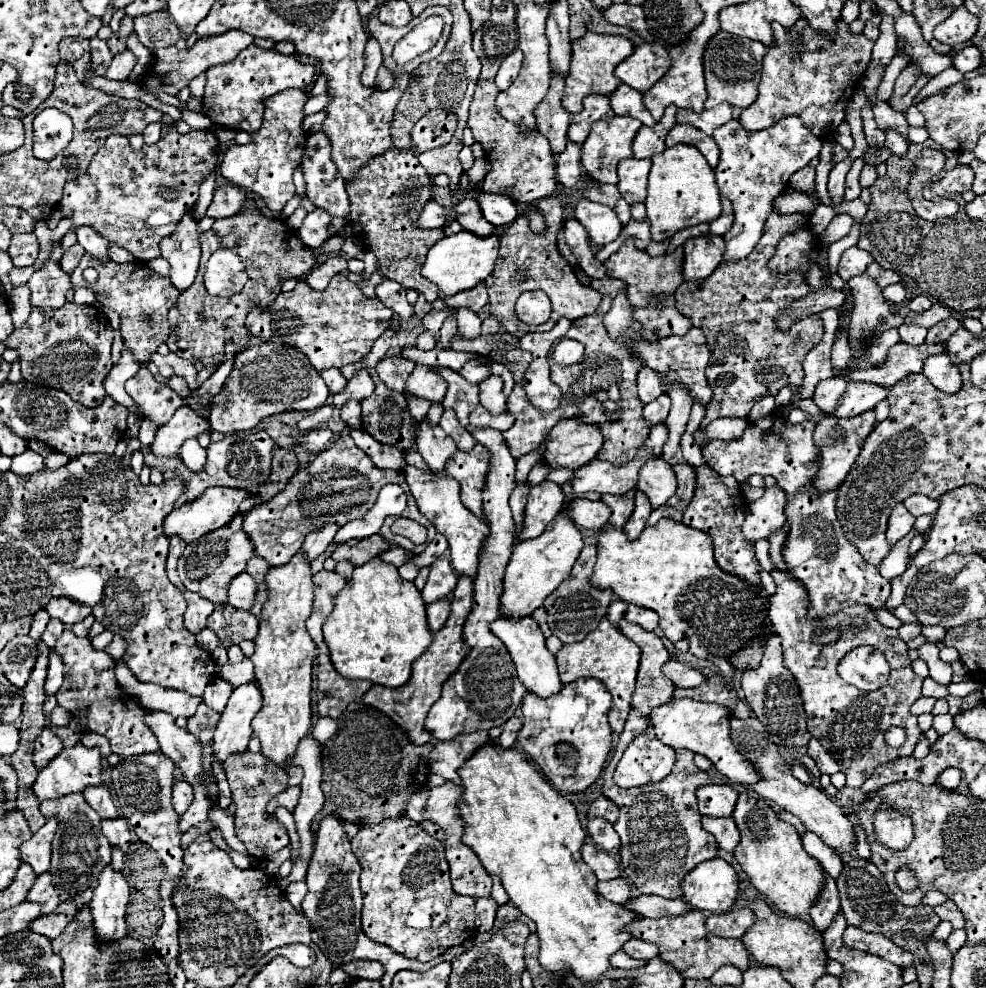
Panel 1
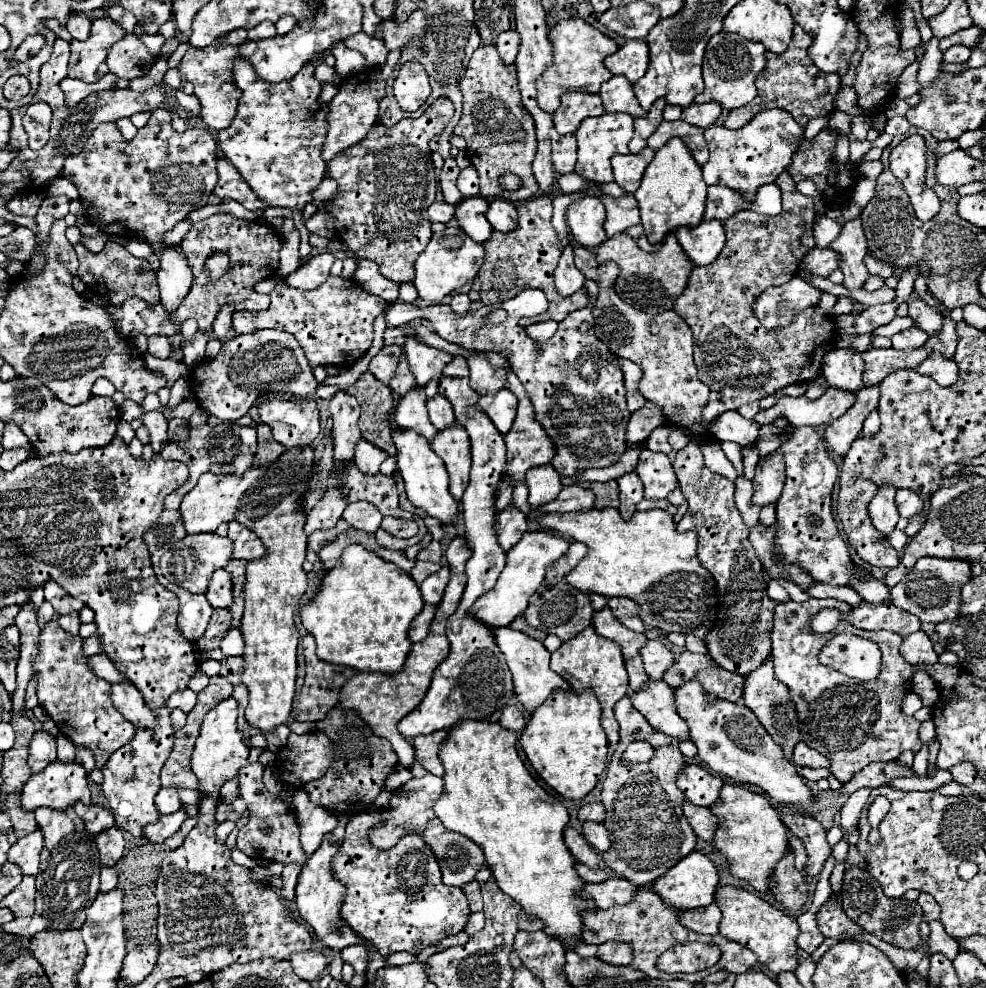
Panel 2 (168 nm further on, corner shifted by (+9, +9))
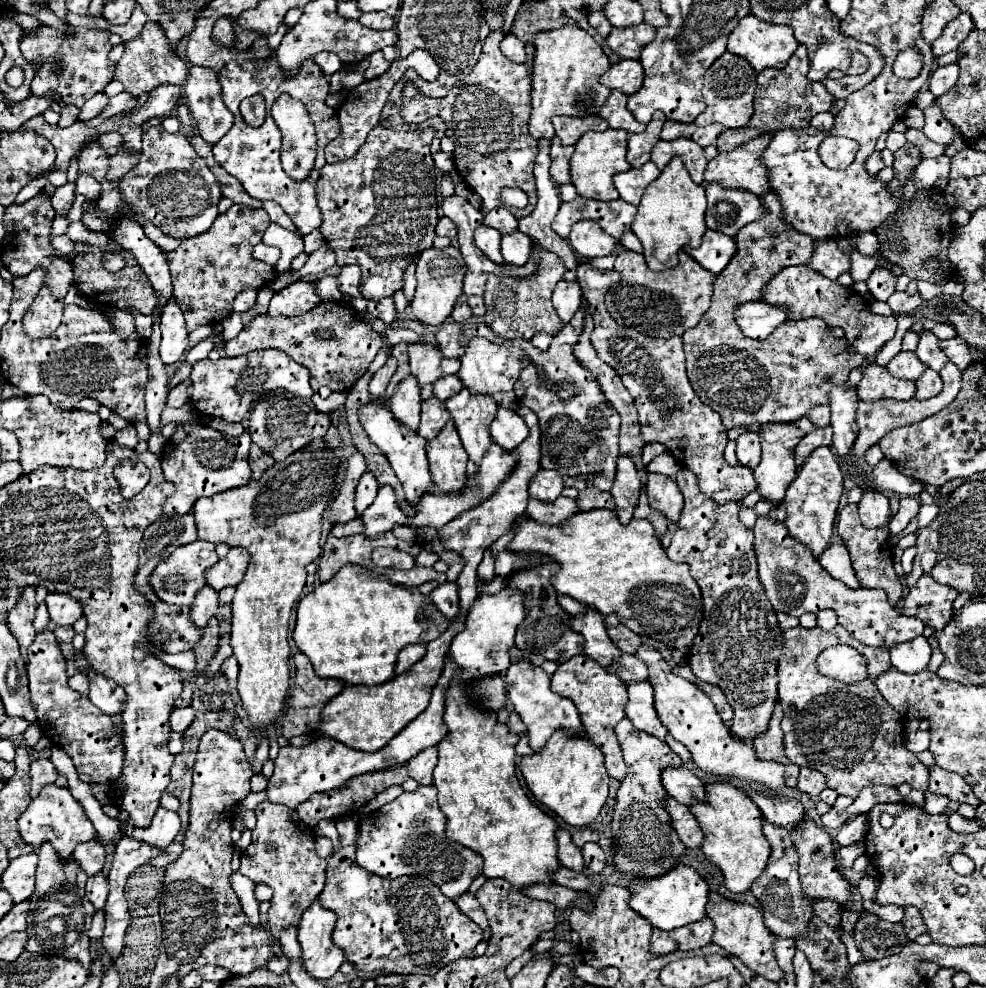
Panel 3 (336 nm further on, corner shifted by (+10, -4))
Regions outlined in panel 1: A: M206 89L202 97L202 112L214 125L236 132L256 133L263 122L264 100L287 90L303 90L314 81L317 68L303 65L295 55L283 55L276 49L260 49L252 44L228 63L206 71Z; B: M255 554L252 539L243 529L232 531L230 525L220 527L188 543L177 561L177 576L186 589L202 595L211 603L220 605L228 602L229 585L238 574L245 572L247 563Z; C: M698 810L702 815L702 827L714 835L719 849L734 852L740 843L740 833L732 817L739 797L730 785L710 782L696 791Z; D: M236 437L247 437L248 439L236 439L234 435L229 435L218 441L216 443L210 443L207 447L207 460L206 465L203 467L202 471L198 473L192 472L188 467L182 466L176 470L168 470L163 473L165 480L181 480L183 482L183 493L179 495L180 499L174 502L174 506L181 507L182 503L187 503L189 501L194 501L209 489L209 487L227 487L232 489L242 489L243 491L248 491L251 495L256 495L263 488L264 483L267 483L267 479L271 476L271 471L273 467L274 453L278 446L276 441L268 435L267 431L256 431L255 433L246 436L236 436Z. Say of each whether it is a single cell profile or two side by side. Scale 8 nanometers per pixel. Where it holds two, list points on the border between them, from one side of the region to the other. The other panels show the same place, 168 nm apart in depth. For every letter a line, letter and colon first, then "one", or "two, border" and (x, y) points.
A: one
B: one
C: two, border (702, 816), (717, 816), (731, 817)
D: one

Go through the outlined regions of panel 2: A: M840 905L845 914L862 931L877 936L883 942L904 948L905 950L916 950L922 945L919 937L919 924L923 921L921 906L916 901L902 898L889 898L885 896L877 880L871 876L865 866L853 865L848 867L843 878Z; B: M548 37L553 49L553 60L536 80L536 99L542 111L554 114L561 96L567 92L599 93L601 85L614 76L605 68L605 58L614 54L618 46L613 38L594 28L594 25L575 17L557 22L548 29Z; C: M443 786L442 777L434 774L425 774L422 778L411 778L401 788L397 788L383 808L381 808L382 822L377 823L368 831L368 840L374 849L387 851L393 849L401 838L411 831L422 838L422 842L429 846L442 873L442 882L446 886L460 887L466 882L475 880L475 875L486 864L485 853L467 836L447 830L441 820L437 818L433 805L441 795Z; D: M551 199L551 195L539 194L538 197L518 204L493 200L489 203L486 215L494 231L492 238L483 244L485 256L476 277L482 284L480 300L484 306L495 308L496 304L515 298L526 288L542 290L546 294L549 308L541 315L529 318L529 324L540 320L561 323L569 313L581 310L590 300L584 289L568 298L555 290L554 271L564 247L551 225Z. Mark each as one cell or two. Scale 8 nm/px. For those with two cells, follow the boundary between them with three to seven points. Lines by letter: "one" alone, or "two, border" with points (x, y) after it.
A: one
B: one
C: one
D: two, border (517, 204), (515, 206), (517, 213), (516, 228), (509, 233), (494, 231)

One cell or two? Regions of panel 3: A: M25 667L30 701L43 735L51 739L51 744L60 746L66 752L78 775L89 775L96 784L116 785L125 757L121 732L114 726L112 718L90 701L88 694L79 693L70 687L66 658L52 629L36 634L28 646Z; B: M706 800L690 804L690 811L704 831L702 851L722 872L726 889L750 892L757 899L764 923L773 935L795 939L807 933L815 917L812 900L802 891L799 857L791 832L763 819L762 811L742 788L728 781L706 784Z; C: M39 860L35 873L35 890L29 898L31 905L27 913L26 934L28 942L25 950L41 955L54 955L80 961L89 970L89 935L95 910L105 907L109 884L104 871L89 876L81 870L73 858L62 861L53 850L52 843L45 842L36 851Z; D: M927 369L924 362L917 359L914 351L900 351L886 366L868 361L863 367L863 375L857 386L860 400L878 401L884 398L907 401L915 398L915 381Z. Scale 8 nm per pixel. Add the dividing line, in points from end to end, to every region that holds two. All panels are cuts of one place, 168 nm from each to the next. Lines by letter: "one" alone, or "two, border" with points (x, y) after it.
A: one
B: two, border (764, 819), (762, 831), (767, 839), (770, 851), (763, 871), (749, 886), (749, 891)
C: two, border (89, 876), (85, 882), (84, 893), (95, 909)
D: two, border (885, 366), (889, 372), (897, 377), (908, 378), (914, 382)

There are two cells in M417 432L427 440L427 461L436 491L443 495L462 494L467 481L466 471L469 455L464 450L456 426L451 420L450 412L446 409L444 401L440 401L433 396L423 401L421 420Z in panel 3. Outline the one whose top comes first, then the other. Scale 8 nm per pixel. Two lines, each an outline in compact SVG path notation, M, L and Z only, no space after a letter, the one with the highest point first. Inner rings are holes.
M432 396L422 403L421 420L417 432L425 440L432 440L438 436L448 420L451 420L451 416L446 409L446 404Z
M448 420L437 437L427 440L427 461L438 493L462 494L467 481L469 455L464 450L453 420Z

